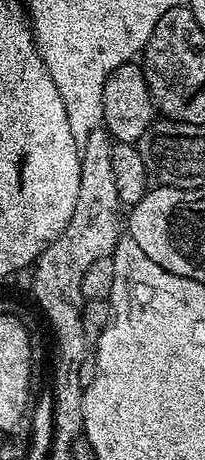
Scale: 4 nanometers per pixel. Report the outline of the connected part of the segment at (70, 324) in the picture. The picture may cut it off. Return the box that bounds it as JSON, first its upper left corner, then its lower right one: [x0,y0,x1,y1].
[31,127,122,360]

